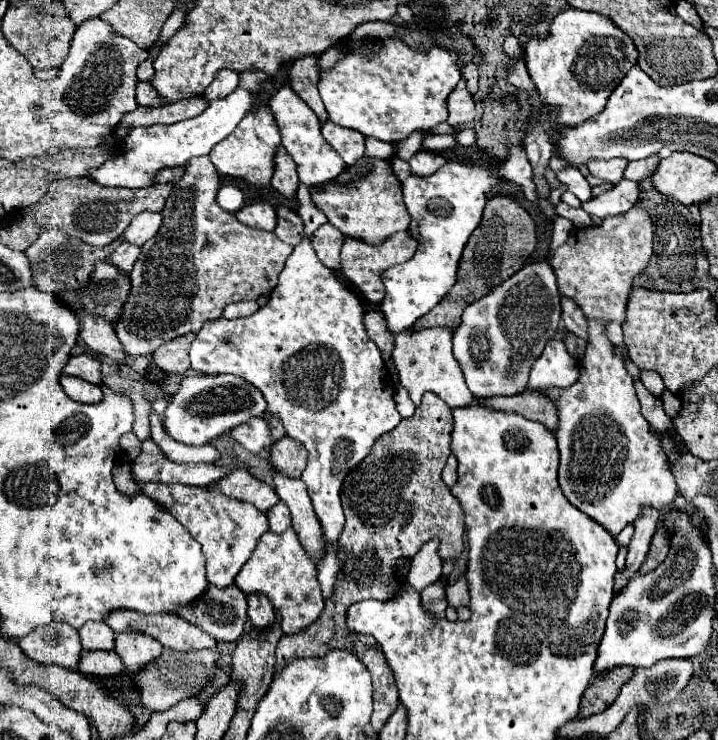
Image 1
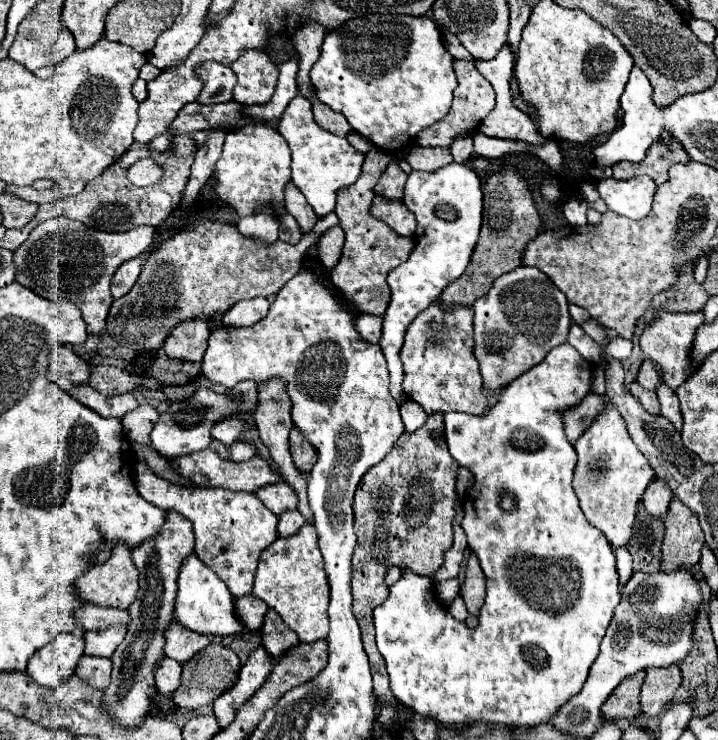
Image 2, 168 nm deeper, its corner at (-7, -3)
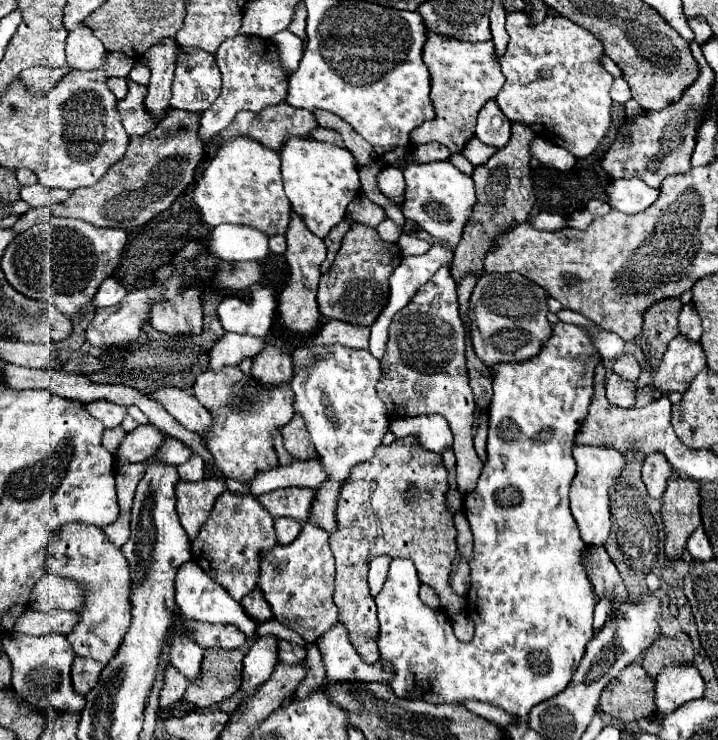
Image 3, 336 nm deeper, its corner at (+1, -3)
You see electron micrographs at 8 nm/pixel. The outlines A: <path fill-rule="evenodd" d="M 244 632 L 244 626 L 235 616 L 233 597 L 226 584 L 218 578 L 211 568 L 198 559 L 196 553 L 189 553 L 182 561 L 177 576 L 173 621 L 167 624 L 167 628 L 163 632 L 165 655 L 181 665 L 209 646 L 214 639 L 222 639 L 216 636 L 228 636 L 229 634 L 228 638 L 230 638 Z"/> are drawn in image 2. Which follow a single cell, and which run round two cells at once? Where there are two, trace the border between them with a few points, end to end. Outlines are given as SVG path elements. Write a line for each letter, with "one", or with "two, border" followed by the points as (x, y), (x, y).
A: two, border (173, 621), (194, 631), (214, 638)

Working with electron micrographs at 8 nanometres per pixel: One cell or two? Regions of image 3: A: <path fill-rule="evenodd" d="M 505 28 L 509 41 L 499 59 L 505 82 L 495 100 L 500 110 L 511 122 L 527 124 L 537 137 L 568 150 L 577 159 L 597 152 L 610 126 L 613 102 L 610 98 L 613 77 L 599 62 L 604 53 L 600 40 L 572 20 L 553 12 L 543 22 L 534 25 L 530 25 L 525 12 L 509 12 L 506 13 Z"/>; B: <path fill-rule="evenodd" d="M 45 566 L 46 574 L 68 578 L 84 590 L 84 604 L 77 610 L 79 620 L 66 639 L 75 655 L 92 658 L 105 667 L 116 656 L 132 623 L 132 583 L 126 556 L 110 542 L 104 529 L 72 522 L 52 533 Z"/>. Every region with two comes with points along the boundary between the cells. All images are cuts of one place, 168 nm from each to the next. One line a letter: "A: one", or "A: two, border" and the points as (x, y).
A: one
B: one

